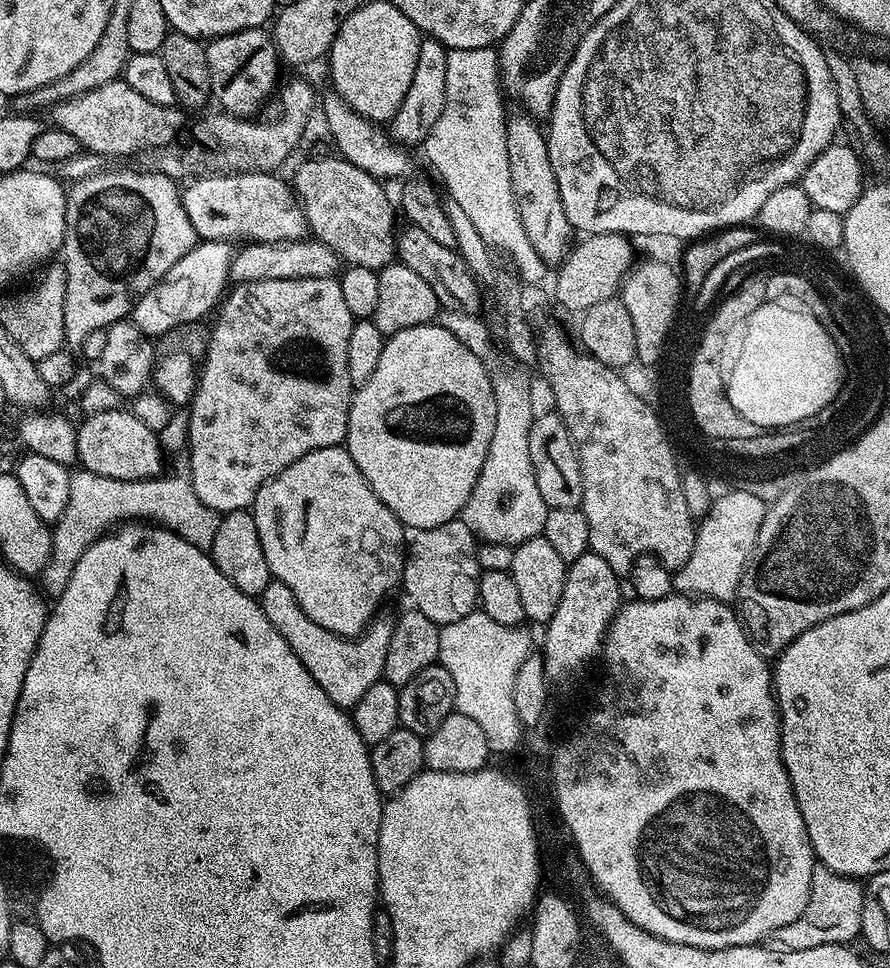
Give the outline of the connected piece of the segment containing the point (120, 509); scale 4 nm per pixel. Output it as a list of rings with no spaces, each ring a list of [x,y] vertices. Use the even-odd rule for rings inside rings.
[[[83,470],[73,471],[70,475],[70,498],[66,502],[66,510],[62,510],[54,522],[50,558],[40,571],[39,587],[45,597],[60,596],[62,590],[66,590],[66,582],[70,582],[70,574],[74,574],[74,566],[78,566],[78,558],[86,554],[91,544],[125,522],[151,522],[169,528],[190,542],[190,546],[210,550],[218,535],[220,517],[221,513],[210,510],[210,506],[194,494],[191,479],[184,474],[161,474],[151,480],[119,480]]]

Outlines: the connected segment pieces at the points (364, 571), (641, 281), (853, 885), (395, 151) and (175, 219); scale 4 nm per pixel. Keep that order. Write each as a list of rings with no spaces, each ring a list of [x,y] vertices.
[[[347,447],[314,450],[298,458],[298,462],[286,466],[282,474],[270,478],[258,490],[250,511],[272,579],[286,585],[290,594],[298,598],[298,606],[306,610],[306,618],[318,622],[318,626],[339,636],[355,638],[372,623],[380,603],[401,587],[406,557],[405,525],[374,494]]]
[[[644,260],[635,265],[624,278],[618,293],[626,310],[630,310],[630,318],[634,318],[634,342],[636,358],[641,365],[655,360],[664,340],[665,328],[672,321],[672,311],[681,307],[682,277],[675,267],[663,264],[660,260]]]
[[[813,863],[806,910],[802,910],[794,922],[772,932],[771,947],[781,952],[801,952],[814,946],[851,945],[851,940],[861,935],[864,889],[865,885],[859,879],[838,874],[825,864]]]
[[[334,90],[323,93],[322,108],[324,104],[324,124],[336,143],[335,151],[344,159],[349,160],[358,170],[366,170],[366,174],[376,177],[381,182],[388,180],[399,181],[401,178],[408,178],[413,175],[412,156],[407,147],[396,143],[387,131],[384,132],[379,123],[374,120],[367,120],[362,114],[358,114],[343,100]]]
[[[116,168],[113,172],[108,171],[101,170],[95,172],[90,178],[75,181],[67,189],[68,201],[66,202],[64,247],[62,249],[62,263],[66,270],[66,306],[62,306],[62,314],[65,343],[72,348],[78,348],[92,330],[107,329],[109,325],[125,319],[131,313],[132,305],[141,296],[146,295],[159,280],[164,279],[165,274],[170,270],[170,266],[174,266],[174,262],[178,262],[178,258],[182,258],[198,243],[194,226],[190,224],[190,218],[186,216],[186,210],[182,206],[182,192],[178,187],[177,181],[155,170],[139,172],[136,168]]]

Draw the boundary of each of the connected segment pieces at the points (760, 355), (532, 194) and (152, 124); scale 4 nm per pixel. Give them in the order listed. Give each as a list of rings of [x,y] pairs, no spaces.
[[[769,302],[755,310],[746,321],[742,352],[729,376],[730,405],[747,421],[772,428],[818,415],[839,394],[846,376],[840,352],[828,331],[811,313],[785,311]]]
[[[513,111],[506,122],[506,154],[510,161],[510,186],[514,190],[514,202],[518,206],[522,226],[526,226],[526,236],[530,238],[534,250],[538,250],[538,258],[542,258],[545,265],[559,266],[574,247],[574,229],[562,206],[554,166],[550,166],[545,129],[536,125],[536,116],[519,111]]]
[[[122,78],[106,82],[106,86],[98,86],[98,90],[54,104],[50,109],[51,123],[55,127],[66,130],[66,134],[74,134],[81,149],[97,152],[105,158],[132,156],[147,148],[159,150],[169,147],[175,141],[172,139],[184,128],[183,114],[179,107],[142,98],[142,94],[138,94],[138,90],[131,88]]]

